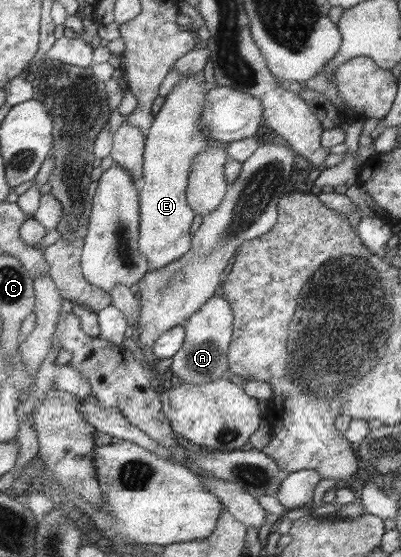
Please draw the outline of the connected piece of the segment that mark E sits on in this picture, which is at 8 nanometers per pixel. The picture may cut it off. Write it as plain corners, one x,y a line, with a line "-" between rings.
200,71
193,75
187,75
185,80
177,82
164,98
164,104
158,113
153,116
148,132
144,137
143,173
138,183
138,249
147,259
150,269
161,268
171,261
177,260
182,254
188,252
192,236
189,235
191,220
195,218
191,207
188,205
186,189
190,168
192,168
193,157
199,155
205,149
205,138
203,138
203,124
201,124
201,108
206,102
205,93
209,88
205,86
205,78

